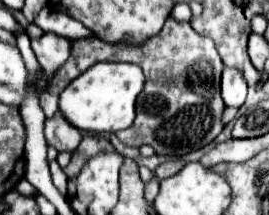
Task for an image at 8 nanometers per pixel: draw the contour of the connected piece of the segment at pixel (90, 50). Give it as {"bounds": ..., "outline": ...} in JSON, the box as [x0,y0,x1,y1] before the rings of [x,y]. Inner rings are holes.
{"bounds":[51,19,225,157],"outline":[[[167,19],[159,35],[145,43],[105,43],[99,37],[79,39],[71,45],[71,57],[51,83],[51,93],[61,93],[65,85],[79,77],[85,69],[99,63],[101,57],[113,57],[113,61],[131,61],[141,65],[147,77],[147,85],[137,101],[135,125],[117,133],[119,141],[131,147],[151,145],[157,155],[181,157],[209,145],[223,129],[221,115],[225,103],[221,99],[221,71],[223,61],[215,49],[215,43],[193,31],[189,23],[177,23]],[[157,77],[169,77],[167,83],[159,83]]]}

